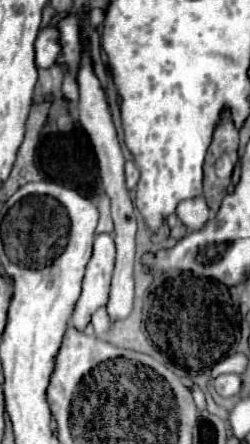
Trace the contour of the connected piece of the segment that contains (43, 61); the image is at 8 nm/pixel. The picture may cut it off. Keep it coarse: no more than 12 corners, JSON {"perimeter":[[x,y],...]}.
{"perimeter":[[44,28],[34,44],[36,66],[50,68],[58,54],[58,30]]}

